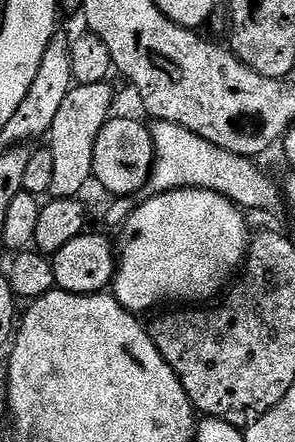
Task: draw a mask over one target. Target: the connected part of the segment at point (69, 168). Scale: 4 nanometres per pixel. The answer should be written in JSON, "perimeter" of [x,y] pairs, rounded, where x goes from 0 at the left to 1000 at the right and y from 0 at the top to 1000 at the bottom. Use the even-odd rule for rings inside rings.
{"perimeter":[[[353,186],[322,192],[264,192],[207,231],[207,249],[193,249],[193,267],[180,267],[180,285],[166,301],[166,333],[180,348],[180,412],[169,441],[183,450],[254,448],[268,432],[315,407],[315,339],[329,330],[329,312],[363,281],[376,260],[376,224],[383,199]]]}

